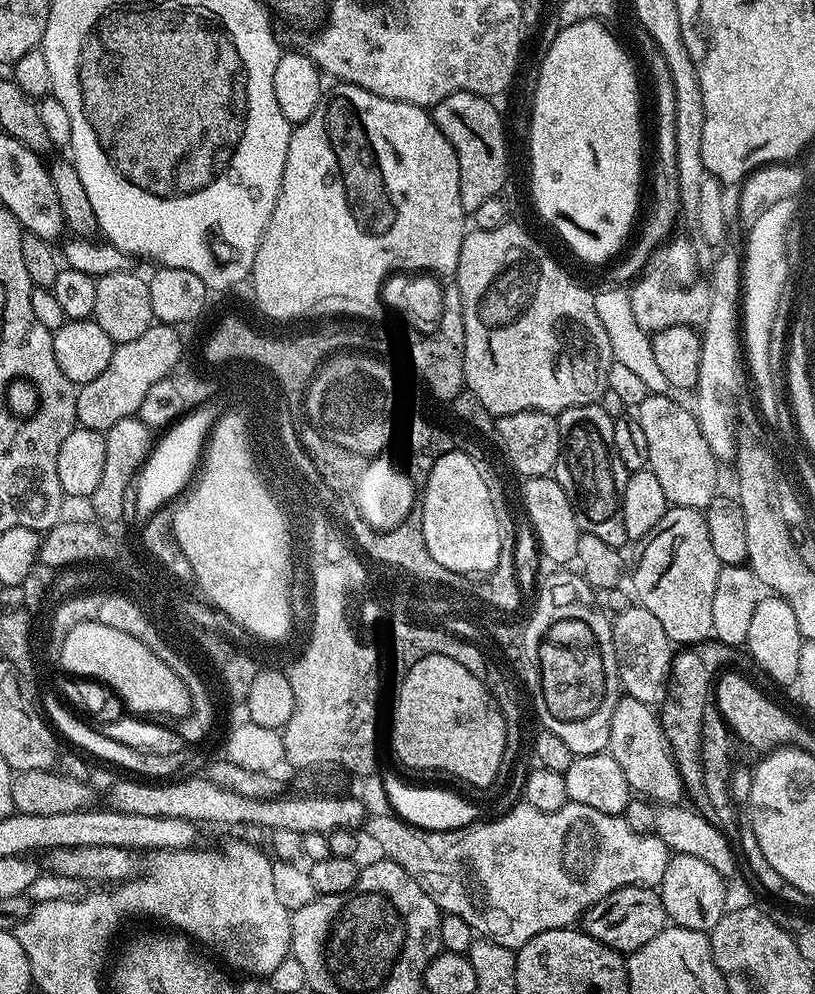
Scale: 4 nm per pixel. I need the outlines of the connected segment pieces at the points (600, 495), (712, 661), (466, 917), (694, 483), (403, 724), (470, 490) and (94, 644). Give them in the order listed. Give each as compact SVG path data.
M597 402L567 408L566 411L559 413L558 423L560 426L560 457L554 469L555 478L562 486L562 490L566 490L566 498L570 498L581 532L588 532L591 528L598 528L600 532L600 526L598 524L590 526L590 520L604 520L614 508L614 489L618 487L618 480L616 481L612 470L612 464L614 465L612 443L616 420L606 414L602 404Z
M709 638L698 644L681 647L672 658L672 673L668 679L668 693L664 703L659 705L658 715L662 730L667 735L672 746L672 757L678 766L678 774L687 777L690 774L690 784L693 789L701 785L700 765L696 753L699 752L699 741L696 733L702 730L706 719L704 711L710 708L710 693L714 681L721 670L727 669L728 664L736 656L737 649L721 640Z
M517 802L504 813L506 813L505 816L500 816L497 820L484 818L465 828L446 830L445 832L419 828L416 825L408 824L395 814L387 814L388 816L369 815L366 820L366 829L368 828L369 838L384 851L381 853L387 859L393 860L398 866L402 866L402 870L406 870L406 874L410 874L410 878L414 878L414 882L418 882L418 886L422 886L422 890L426 890L426 894L430 894L430 898L434 898L434 902L440 907L441 913L458 914L458 918L467 922L477 937L493 940L498 942L498 946L506 946L513 950L522 947L526 942L530 942L530 938L534 938L534 934L542 934L542 930L554 930L555 928L575 925L583 917L587 908L594 906L594 902L606 898L614 890L619 888L656 888L660 883L662 874L666 874L670 853L660 841L660 837L647 832L630 830L630 826L625 822L623 816L602 814L602 810L593 810L591 806L582 806L571 802L562 806L562 810L554 810L553 812L534 810L534 806Z
M651 395L635 409L634 419L646 434L650 450L648 468L662 485L669 505L677 508L698 508L707 510L710 502L718 494L716 488L716 455L706 446L702 430L696 421L696 413L691 407L683 408L671 395Z
M430 656L403 673L400 693L396 696L396 717L392 720L392 748L408 768L429 768L449 772L476 788L491 789L499 776L507 746L507 723L487 686L462 662L449 656Z
M464 450L442 454L427 472L424 509L420 512L418 523L424 531L425 544L434 560L462 575L473 570L496 568L506 541L504 532L500 529L501 513L498 511L493 489L488 487L485 473Z
M82 622L63 633L58 663L73 677L97 680L112 689L129 713L158 718L166 710L183 710L186 706L185 688L172 677L168 668L163 668L160 660L144 652L141 644L110 625Z

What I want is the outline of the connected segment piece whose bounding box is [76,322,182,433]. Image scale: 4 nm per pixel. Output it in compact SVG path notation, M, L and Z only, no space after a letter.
M156 322L146 330L146 334L142 334L142 338L115 345L106 370L102 370L94 382L79 385L76 394L79 427L105 433L110 426L114 426L114 422L137 415L142 406L142 398L146 398L150 386L165 379L182 359L180 336L176 332L179 331L173 325Z

